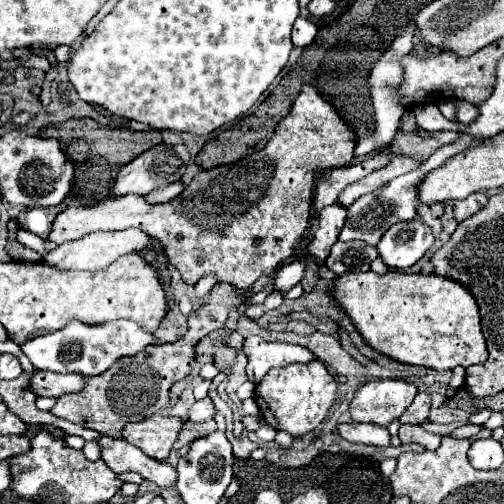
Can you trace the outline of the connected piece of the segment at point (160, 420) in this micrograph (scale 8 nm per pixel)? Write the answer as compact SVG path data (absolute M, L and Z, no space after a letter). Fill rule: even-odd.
M152 416L142 422L126 424L122 436L126 442L138 446L150 458L166 460L178 438L182 424L184 424L182 418Z

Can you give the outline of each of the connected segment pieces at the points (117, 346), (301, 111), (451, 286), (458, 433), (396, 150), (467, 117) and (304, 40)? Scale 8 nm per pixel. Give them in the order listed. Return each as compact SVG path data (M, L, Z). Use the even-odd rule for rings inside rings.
M78 320L70 322L66 328L32 338L24 342L20 348L32 360L36 370L50 370L50 372L80 372L80 376L100 374L108 366L114 364L120 356L134 356L142 352L148 344L152 344L154 336L144 332L138 324L130 320L114 320L102 326L88 326L80 324Z
M306 84L288 118L280 122L274 138L260 152L228 166L202 170L192 178L190 186L168 204L150 206L142 196L128 194L92 206L68 206L56 216L48 240L62 244L98 230L124 230L134 226L164 244L168 260L180 270L184 282L196 284L204 274L214 272L218 274L218 282L250 288L262 274L272 272L294 254L294 248L308 230L314 176L330 168L348 166L354 158L354 146L354 132L340 120L336 110ZM208 208L228 208L228 214L212 210L210 220Z
M372 270L348 272L338 278L332 292L338 304L352 318L364 340L372 348L388 354L398 362L428 366L442 372L442 370L452 370L454 366L482 364L488 358L486 340L482 336L482 326L480 326L478 304L470 294L470 290L452 278L438 276L438 274L422 274L422 272L404 274L400 270L388 270L384 274L376 274Z
M468 423L467 425L455 429L451 434L455 438L466 439L474 437L482 429L483 429L482 425L474 425Z
M398 132L394 136L394 142L392 142L392 152L390 156L398 156L398 154L404 154L404 156L412 156L416 160L426 160L430 158L440 146L444 144L450 144L458 138L456 132L436 132L436 134L426 134L426 136L416 136L412 132Z
M460 102L460 108L458 108L458 122L462 124L472 124L472 120L476 120L478 116L478 108L468 104L468 102Z
M302 16L296 18L294 28L292 28L292 42L294 42L294 46L302 46L302 48L310 46L314 36L316 36L316 32L318 32L318 28L316 28L314 22L310 22L308 18L302 18Z

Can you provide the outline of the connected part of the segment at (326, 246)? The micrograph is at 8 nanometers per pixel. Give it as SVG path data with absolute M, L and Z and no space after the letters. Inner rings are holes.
M338 202L326 206L318 214L318 228L314 232L314 240L308 246L308 252L320 260L326 260L332 244L338 240L338 234L346 220L346 208Z

